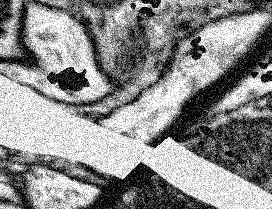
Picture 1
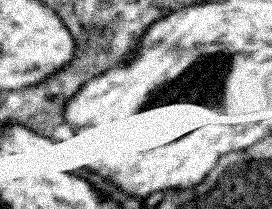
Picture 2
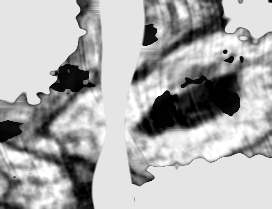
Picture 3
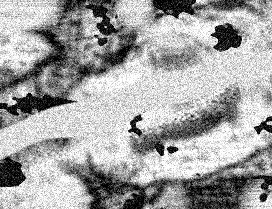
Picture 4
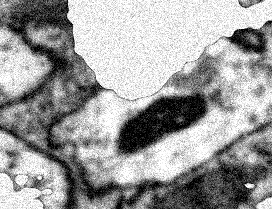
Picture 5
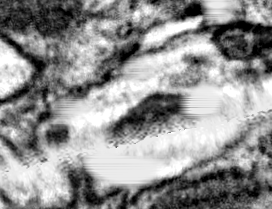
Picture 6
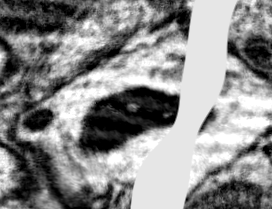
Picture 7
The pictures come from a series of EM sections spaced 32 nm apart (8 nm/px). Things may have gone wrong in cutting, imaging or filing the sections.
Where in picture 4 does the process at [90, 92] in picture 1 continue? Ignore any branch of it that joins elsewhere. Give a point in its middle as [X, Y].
[2, 51]

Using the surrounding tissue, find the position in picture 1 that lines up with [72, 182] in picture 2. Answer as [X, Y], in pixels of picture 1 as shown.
[85, 189]

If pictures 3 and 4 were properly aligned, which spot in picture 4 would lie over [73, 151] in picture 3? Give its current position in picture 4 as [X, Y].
[99, 161]

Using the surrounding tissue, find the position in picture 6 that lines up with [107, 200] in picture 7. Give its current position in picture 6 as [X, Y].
[119, 201]

